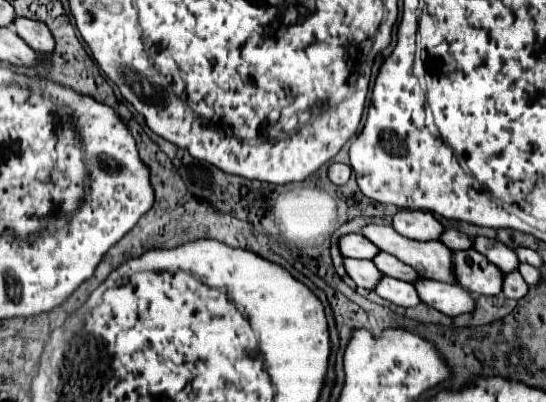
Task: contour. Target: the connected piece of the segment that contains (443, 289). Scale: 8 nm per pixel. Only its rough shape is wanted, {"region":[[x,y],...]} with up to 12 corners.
{"region":[[432,279],[414,283],[420,299],[448,317],[474,311],[470,291]]}

